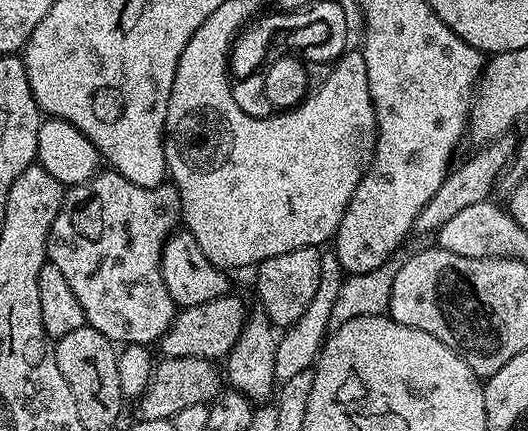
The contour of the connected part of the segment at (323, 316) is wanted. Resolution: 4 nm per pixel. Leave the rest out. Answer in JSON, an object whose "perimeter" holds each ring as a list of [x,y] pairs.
{"perimeter":[[[334,252],[323,253],[321,259],[321,280],[317,282],[317,291],[309,307],[305,307],[305,315],[297,319],[297,323],[286,326],[285,331],[278,334],[275,342],[275,354],[273,355],[273,371],[276,382],[282,383],[294,378],[301,371],[312,368],[319,359],[319,351],[323,348],[323,342],[328,336],[333,313],[333,303],[337,303],[337,291],[341,291],[345,280],[345,274],[341,263],[335,258]]]}

